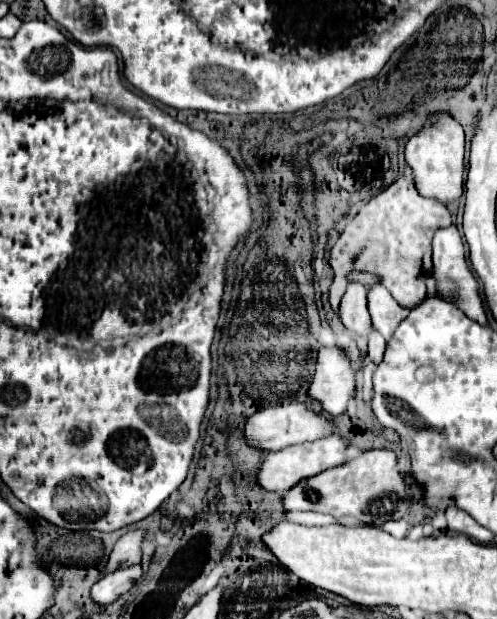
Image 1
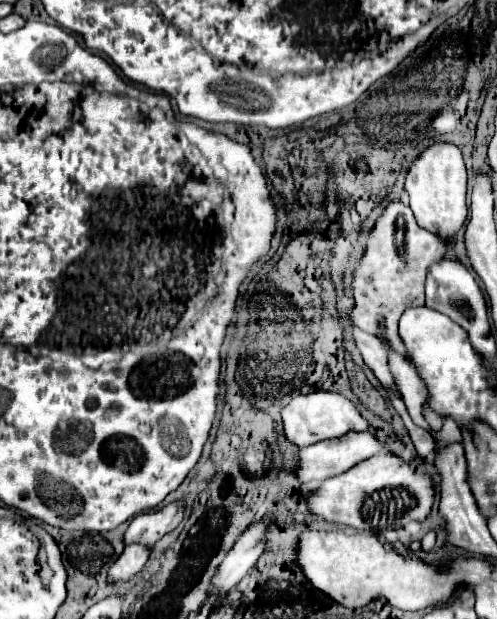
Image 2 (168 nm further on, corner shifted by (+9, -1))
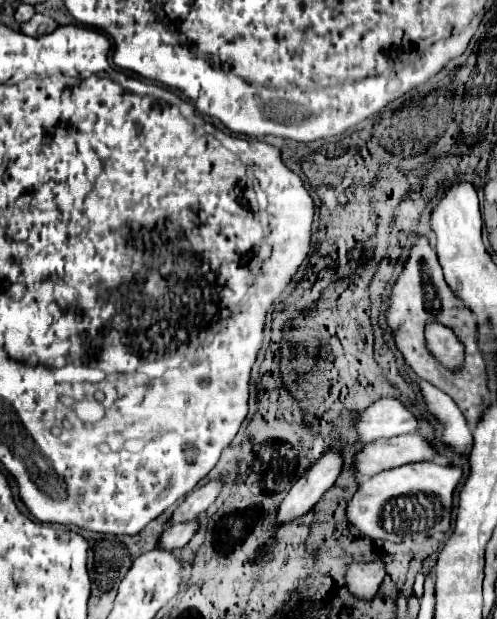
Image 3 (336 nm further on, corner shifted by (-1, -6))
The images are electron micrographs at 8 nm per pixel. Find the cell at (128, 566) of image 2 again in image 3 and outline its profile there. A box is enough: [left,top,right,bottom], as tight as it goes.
[158,519,200,549]

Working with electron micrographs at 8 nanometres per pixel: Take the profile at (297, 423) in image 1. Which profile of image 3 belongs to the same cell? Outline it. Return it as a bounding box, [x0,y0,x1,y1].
[358,397,418,443]

